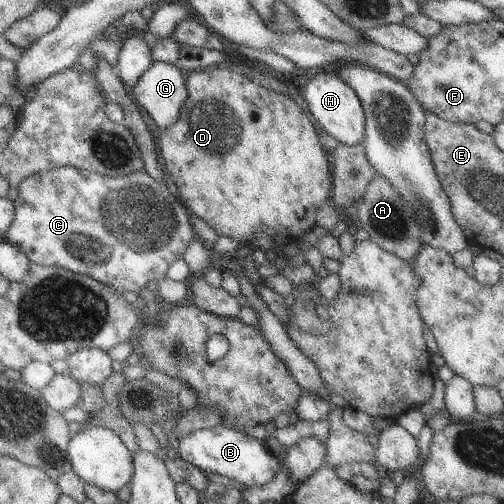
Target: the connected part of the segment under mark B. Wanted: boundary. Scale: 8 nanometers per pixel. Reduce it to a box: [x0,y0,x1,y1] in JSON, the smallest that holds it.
[178,424,281,487]

